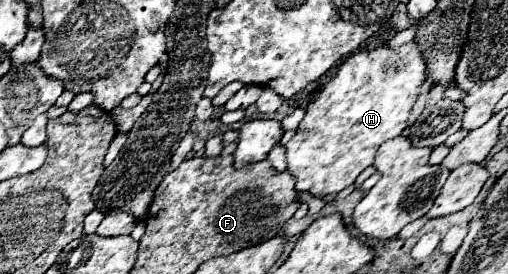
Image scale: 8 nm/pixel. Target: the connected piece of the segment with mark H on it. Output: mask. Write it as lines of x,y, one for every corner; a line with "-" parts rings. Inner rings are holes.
413,40
399,48
389,48
387,44
383,44
373,50
361,50
351,54
321,90
317,100
307,106
307,112
295,136
285,144
289,162
287,170
297,178
295,190
325,198
351,186
357,176
373,164
379,146
385,140
401,136
403,130
409,126
409,112
417,102
417,96
421,94
421,86
425,82
425,68
425,58

